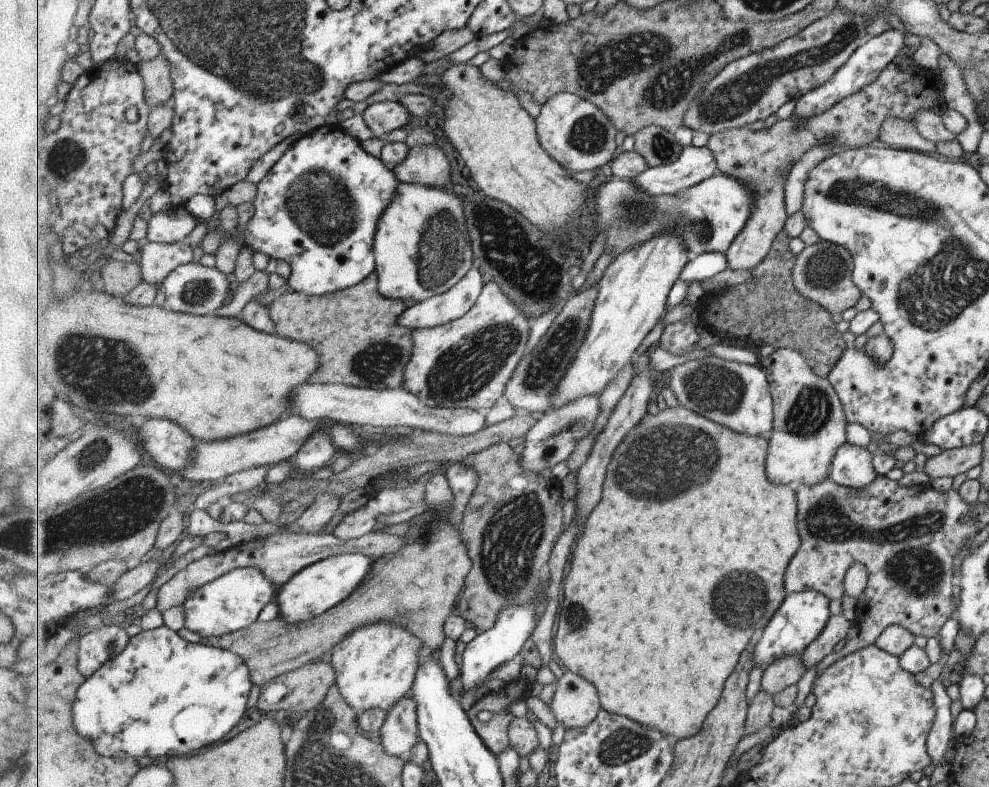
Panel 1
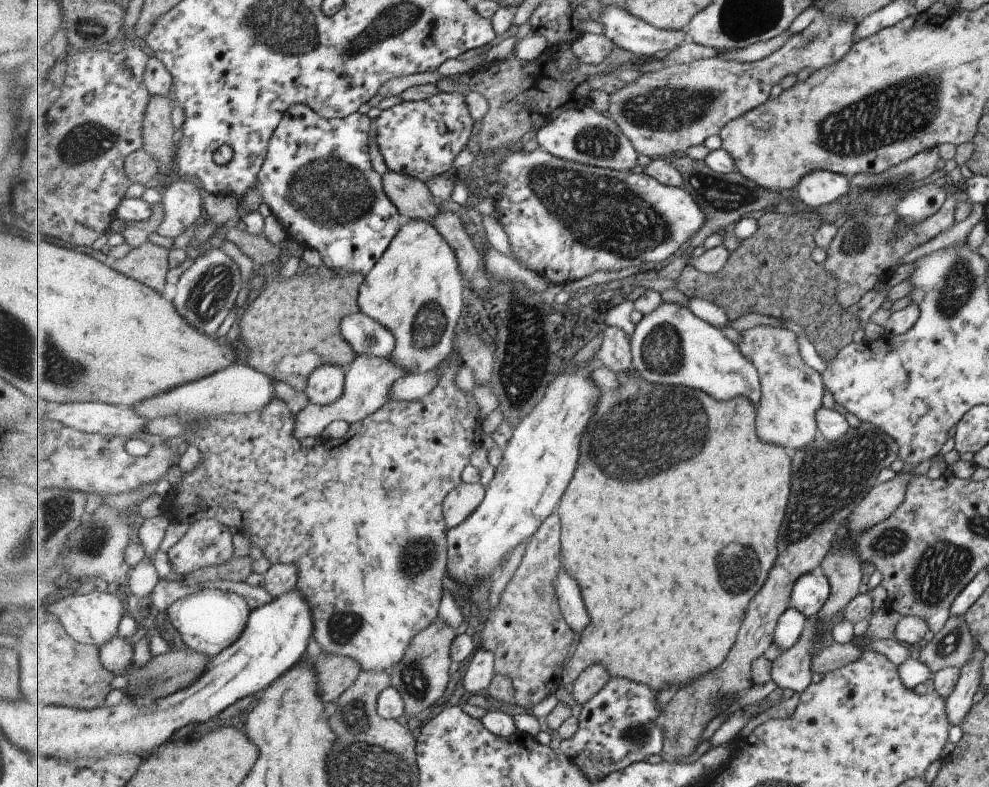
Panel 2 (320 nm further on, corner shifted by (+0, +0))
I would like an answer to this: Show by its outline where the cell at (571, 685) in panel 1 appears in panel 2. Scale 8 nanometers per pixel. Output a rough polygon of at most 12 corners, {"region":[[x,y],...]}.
{"region":[[601,663],[579,673],[572,694],[583,706],[611,679]]}

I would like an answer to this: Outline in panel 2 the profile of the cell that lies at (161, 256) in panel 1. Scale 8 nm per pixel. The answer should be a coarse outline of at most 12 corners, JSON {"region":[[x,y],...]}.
{"region":[[185,176],[163,191],[156,232],[177,238],[203,219],[204,188]]}

